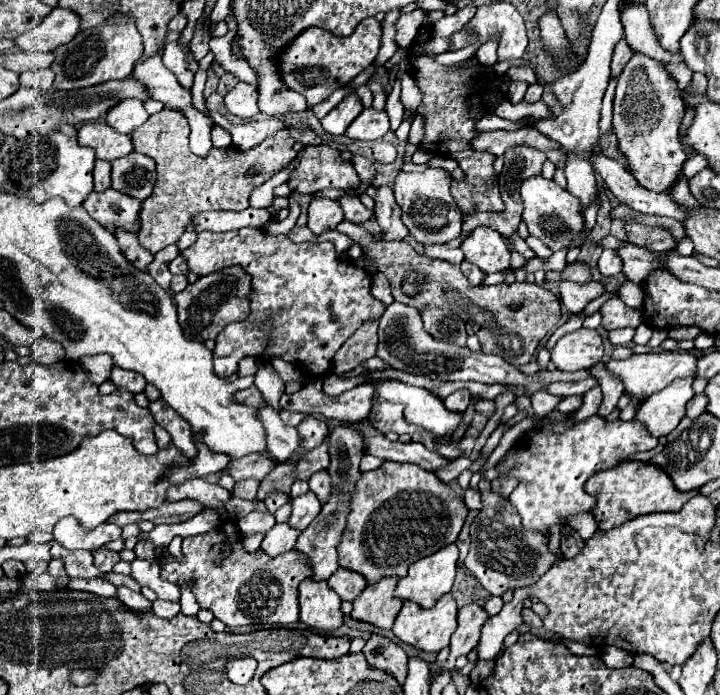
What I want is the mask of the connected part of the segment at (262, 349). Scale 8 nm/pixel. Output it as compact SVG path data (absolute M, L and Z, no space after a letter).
M241 228L231 232L199 232L193 246L181 250L189 272L207 276L229 266L241 266L253 280L253 292L249 294L251 312L247 320L233 322L215 338L213 362L215 372L221 378L237 374L241 358L281 358L289 364L299 366L309 376L321 378L331 370L335 352L345 344L353 332L369 320L379 320L385 312L385 304L371 294L371 274L365 268L355 266L349 258L337 258L333 242L321 244L295 244L287 236L267 236L261 228Z

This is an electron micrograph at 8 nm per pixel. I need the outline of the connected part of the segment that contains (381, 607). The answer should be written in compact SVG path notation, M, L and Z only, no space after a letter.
M383 578L377 584L367 586L353 602L351 618L357 622L369 622L377 628L391 630L403 602L393 596L397 578Z

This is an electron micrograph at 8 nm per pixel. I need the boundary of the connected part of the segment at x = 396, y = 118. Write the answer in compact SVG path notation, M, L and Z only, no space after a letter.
M396 79L395 86L387 96L385 110L390 118L390 129L395 132L403 120L404 106L400 101L401 83Z

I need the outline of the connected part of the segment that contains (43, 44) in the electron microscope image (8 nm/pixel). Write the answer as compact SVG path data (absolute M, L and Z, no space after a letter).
M55 8L39 26L15 38L19 52L51 52L77 36L81 18L65 8Z

